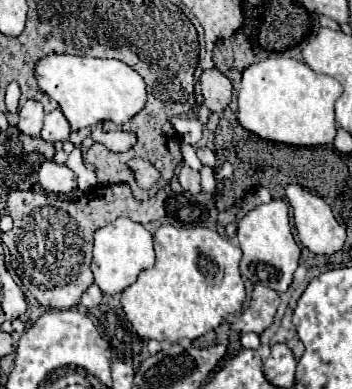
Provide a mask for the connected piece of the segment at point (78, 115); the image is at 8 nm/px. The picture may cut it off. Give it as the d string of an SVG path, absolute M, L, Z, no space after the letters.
M47 54L37 60L35 64L35 78L39 84L39 90L45 92L49 98L53 98L59 106L63 116L69 120L71 130L83 130L87 126L93 126L103 120L111 120L115 124L123 124L131 116L135 116L147 100L145 94L145 82L143 78L129 66L125 66L119 60L101 60L101 58L89 58L89 56L71 56L71 54Z

